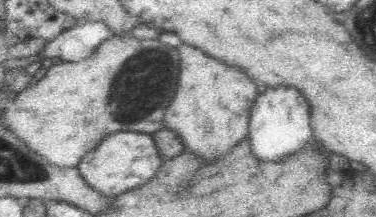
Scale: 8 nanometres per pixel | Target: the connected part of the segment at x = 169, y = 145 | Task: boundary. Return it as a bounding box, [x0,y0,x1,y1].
[78,128,185,197]

